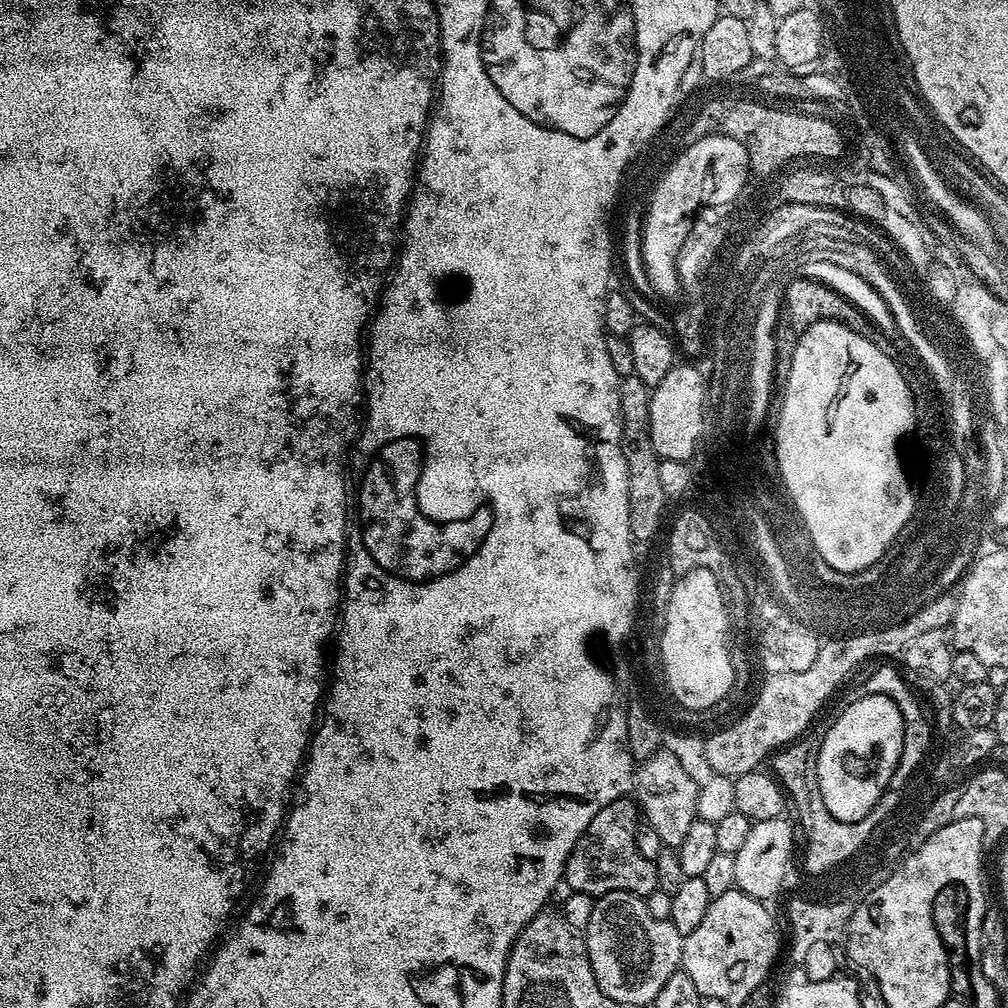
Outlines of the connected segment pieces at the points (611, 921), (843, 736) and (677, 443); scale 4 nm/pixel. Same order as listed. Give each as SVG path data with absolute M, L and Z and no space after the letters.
M611 892L595 897L595 902L583 937L602 994L614 998L614 1002L622 1006L651 1005L666 978L681 967L684 937L674 930L671 920L650 914L648 904L629 892Z
M874 695L845 703L840 717L820 741L818 786L827 810L842 822L854 823L865 818L892 781L902 754L904 723L898 706L889 696Z
M688 362L677 363L652 388L652 397L650 398L650 438L654 442L654 450L660 455L661 460L684 460L693 453L693 447L696 444L696 432L700 432L700 415L702 415L702 397L704 396L704 387L702 386L701 376L696 376L696 371L692 369Z

